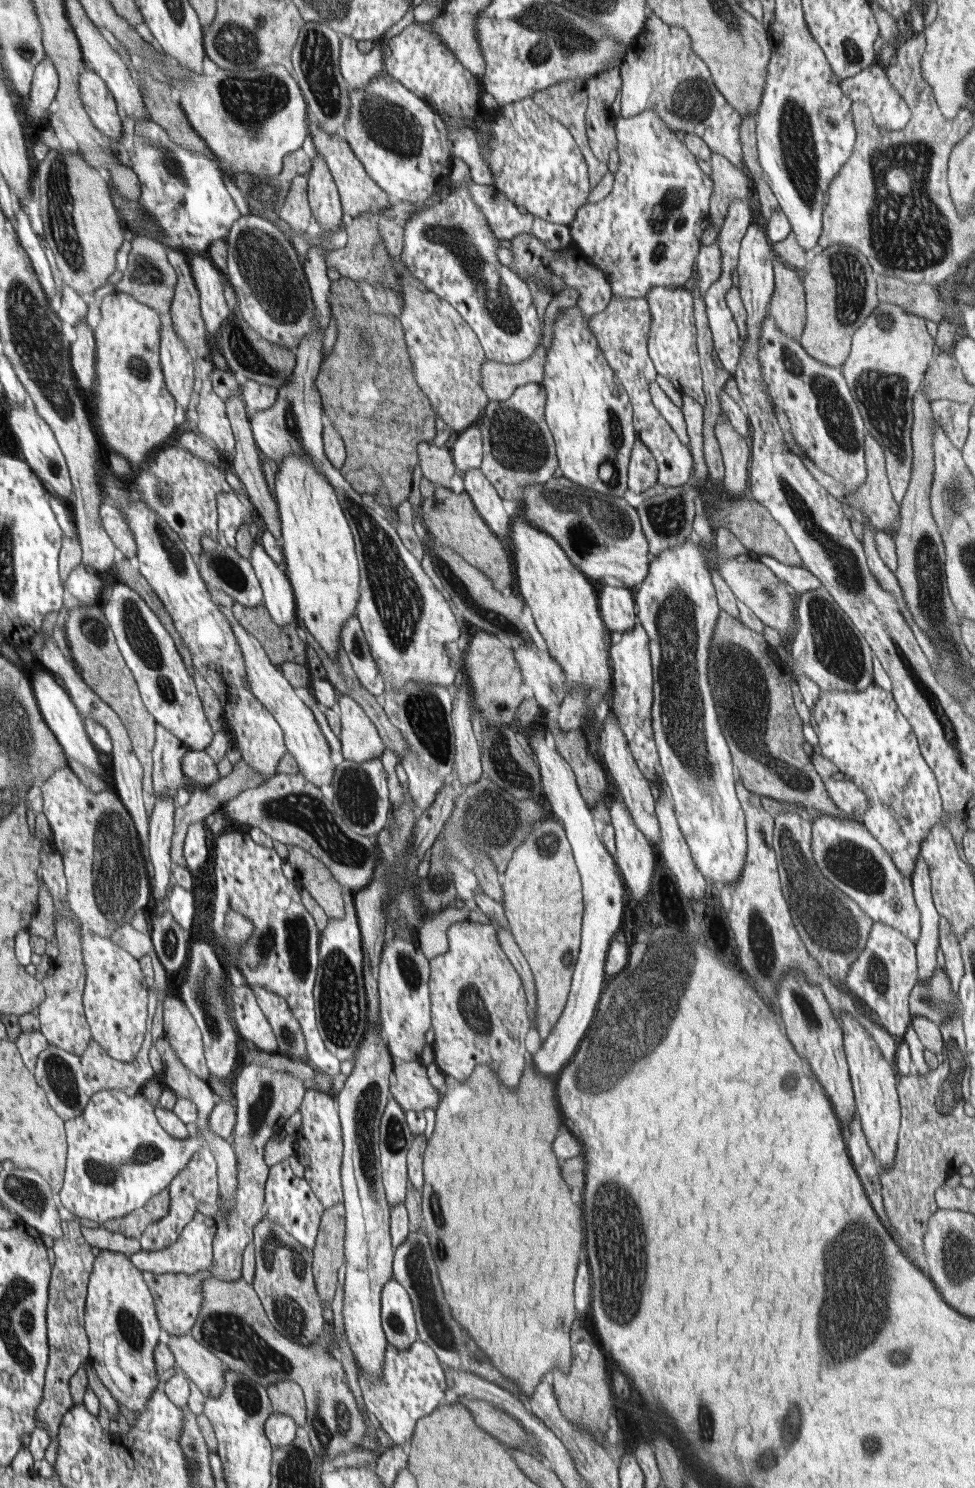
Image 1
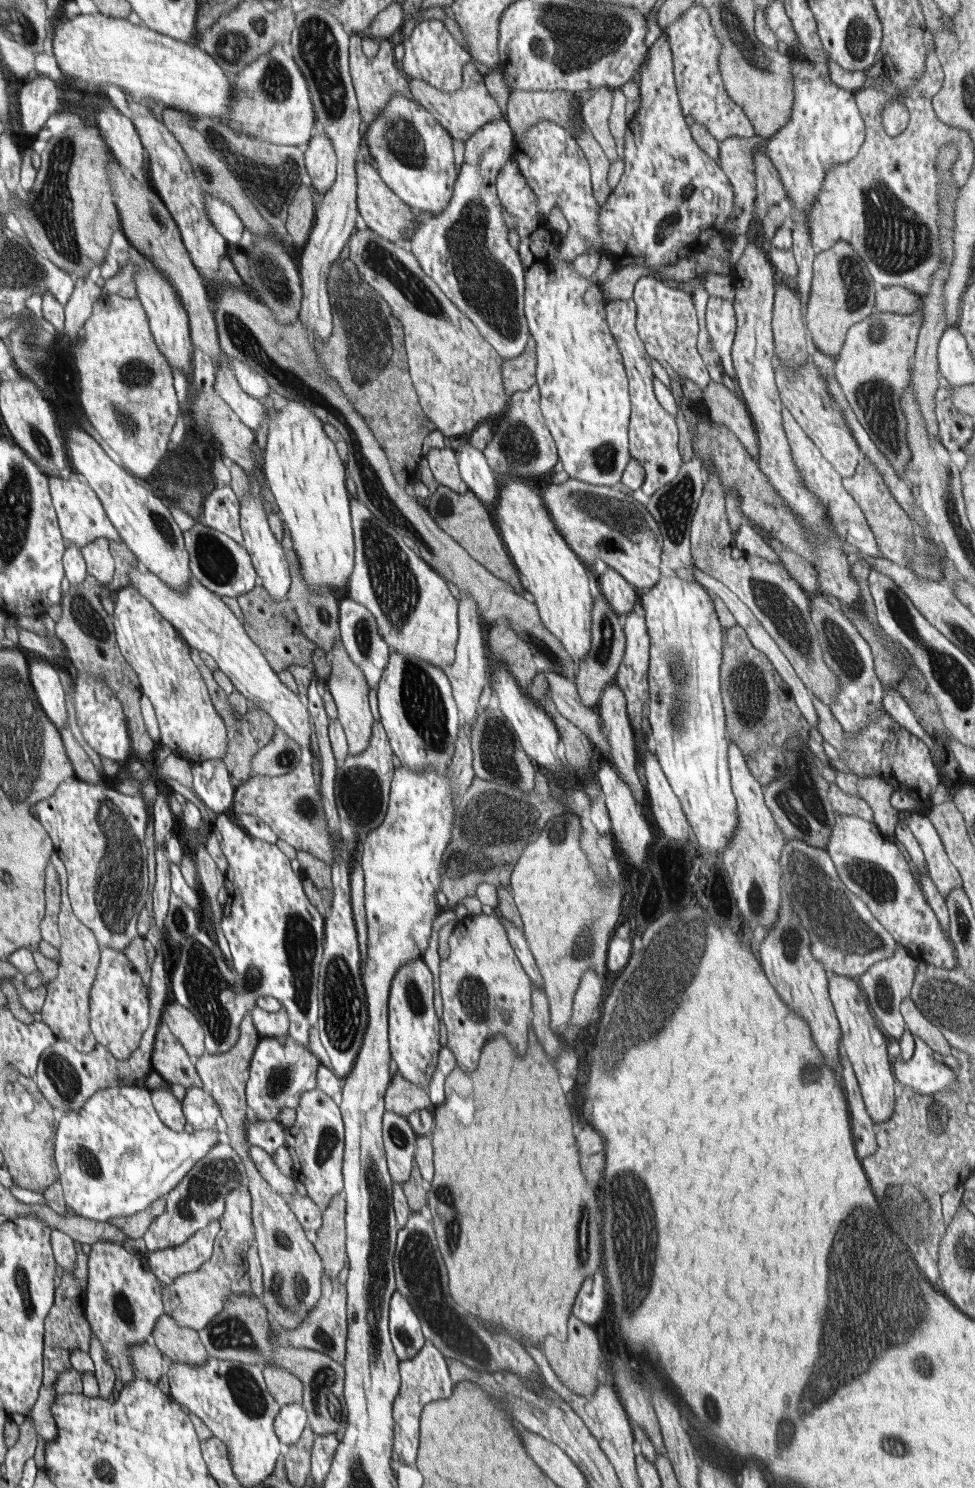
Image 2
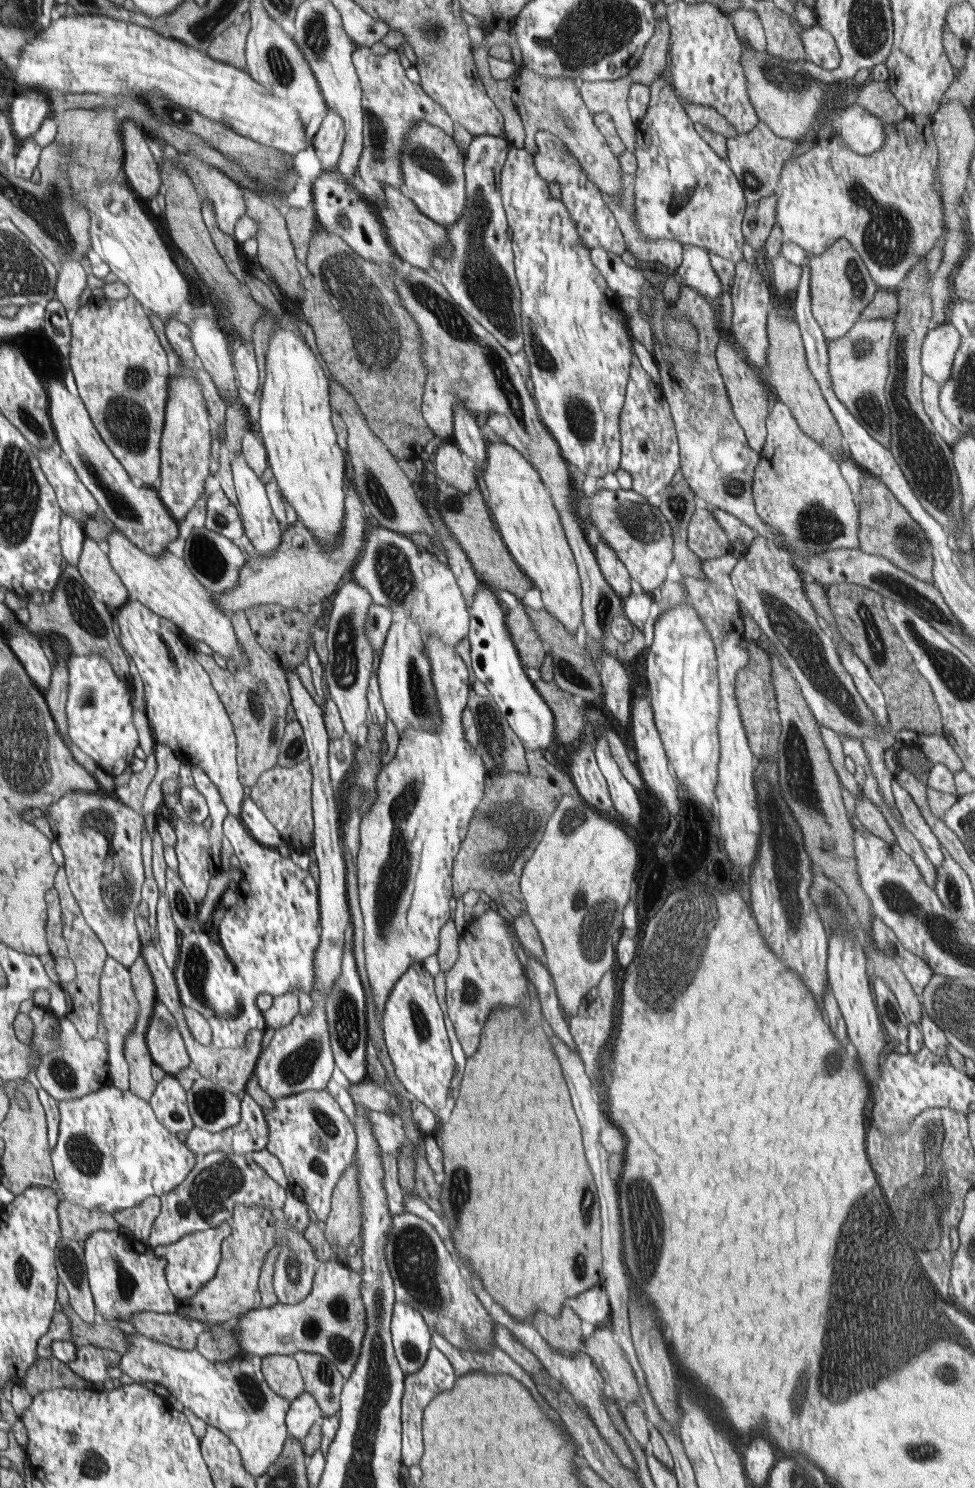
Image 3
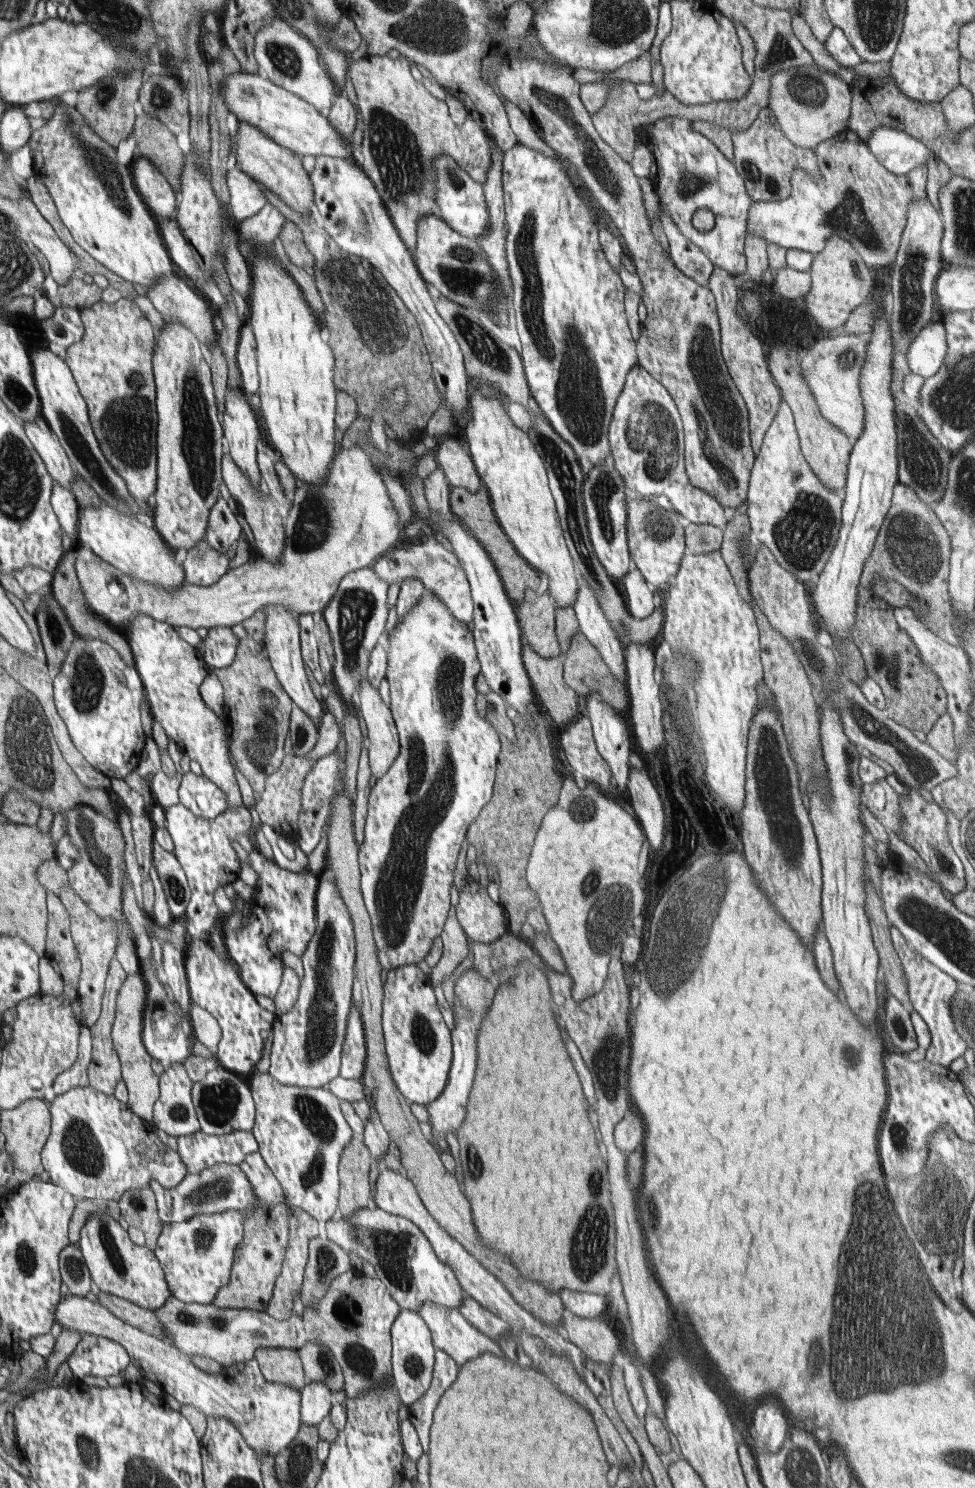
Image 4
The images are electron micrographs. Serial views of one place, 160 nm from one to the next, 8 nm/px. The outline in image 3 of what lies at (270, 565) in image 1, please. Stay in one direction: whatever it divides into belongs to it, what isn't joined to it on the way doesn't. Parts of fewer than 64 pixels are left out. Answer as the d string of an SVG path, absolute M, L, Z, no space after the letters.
M236 454L236 456L232 456L231 465L232 475L234 476L234 486L236 487L238 498L239 514L242 515L241 518L247 537L254 545L256 554L269 555L273 553L274 549L280 546L283 538L283 531L271 510L265 484L262 484L260 477L250 468L243 455L240 456L240 454Z

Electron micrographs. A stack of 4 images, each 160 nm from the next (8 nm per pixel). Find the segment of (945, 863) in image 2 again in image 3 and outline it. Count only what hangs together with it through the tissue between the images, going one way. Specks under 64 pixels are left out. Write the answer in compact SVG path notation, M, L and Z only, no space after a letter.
M896 775L892 779L891 789L895 805L901 814L903 822L909 828L909 831L919 840L919 844L924 847L928 858L933 862L937 870L939 864L943 863L942 846L939 840L931 831L916 803L912 801L910 794L898 783Z

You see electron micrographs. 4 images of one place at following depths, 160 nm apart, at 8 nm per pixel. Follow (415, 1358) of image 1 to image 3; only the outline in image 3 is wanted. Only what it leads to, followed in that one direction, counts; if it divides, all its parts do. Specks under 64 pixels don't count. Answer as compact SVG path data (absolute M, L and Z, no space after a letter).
M431 1345L426 1362L421 1366L421 1369L405 1377L405 1391L401 1401L401 1455L402 1464L405 1469L419 1465L422 1459L425 1449L422 1434L422 1415L424 1415L424 1409L426 1409L430 1401L434 1401L434 1398L442 1391L450 1390L455 1385L456 1379L457 1376L450 1361L446 1358L446 1355L434 1345Z

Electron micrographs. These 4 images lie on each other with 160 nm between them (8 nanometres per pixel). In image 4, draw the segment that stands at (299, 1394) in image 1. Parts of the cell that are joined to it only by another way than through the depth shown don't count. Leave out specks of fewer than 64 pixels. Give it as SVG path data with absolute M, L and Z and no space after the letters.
M265 1348L258 1350L255 1356L263 1377L270 1382L287 1384L298 1390L303 1390L308 1383L298 1350Z

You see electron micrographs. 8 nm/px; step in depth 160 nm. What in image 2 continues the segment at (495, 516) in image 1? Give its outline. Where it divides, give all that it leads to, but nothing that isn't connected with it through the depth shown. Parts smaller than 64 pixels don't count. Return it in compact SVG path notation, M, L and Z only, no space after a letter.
M462 442L457 450L457 464L459 474L467 488L474 492L484 506L496 506L499 484L488 466L484 452Z

